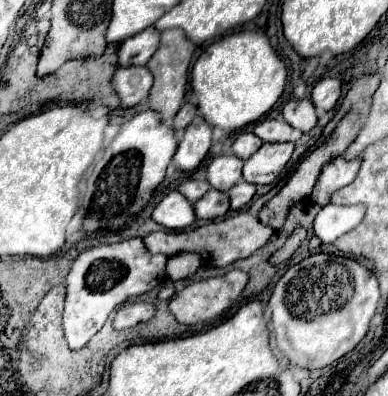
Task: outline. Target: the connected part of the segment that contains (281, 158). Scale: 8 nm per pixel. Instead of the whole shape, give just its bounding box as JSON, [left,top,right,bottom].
[244,143,294,185]

